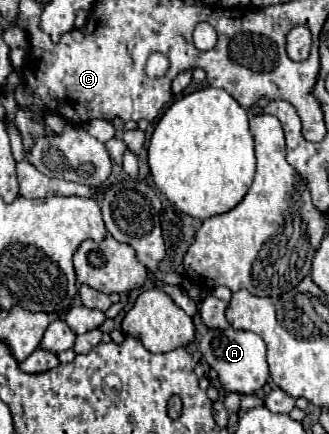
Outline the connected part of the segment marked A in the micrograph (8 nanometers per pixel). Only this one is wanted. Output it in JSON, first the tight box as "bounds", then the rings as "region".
{"bounds":[199,330,269,394],"region":[[[207,330],[207,334],[199,342],[199,350],[203,358],[209,362],[209,366],[219,374],[219,382],[227,392],[237,392],[237,394],[255,394],[259,392],[267,378],[269,378],[269,368],[265,360],[265,342],[259,334],[255,332],[245,332],[245,330]]]}

